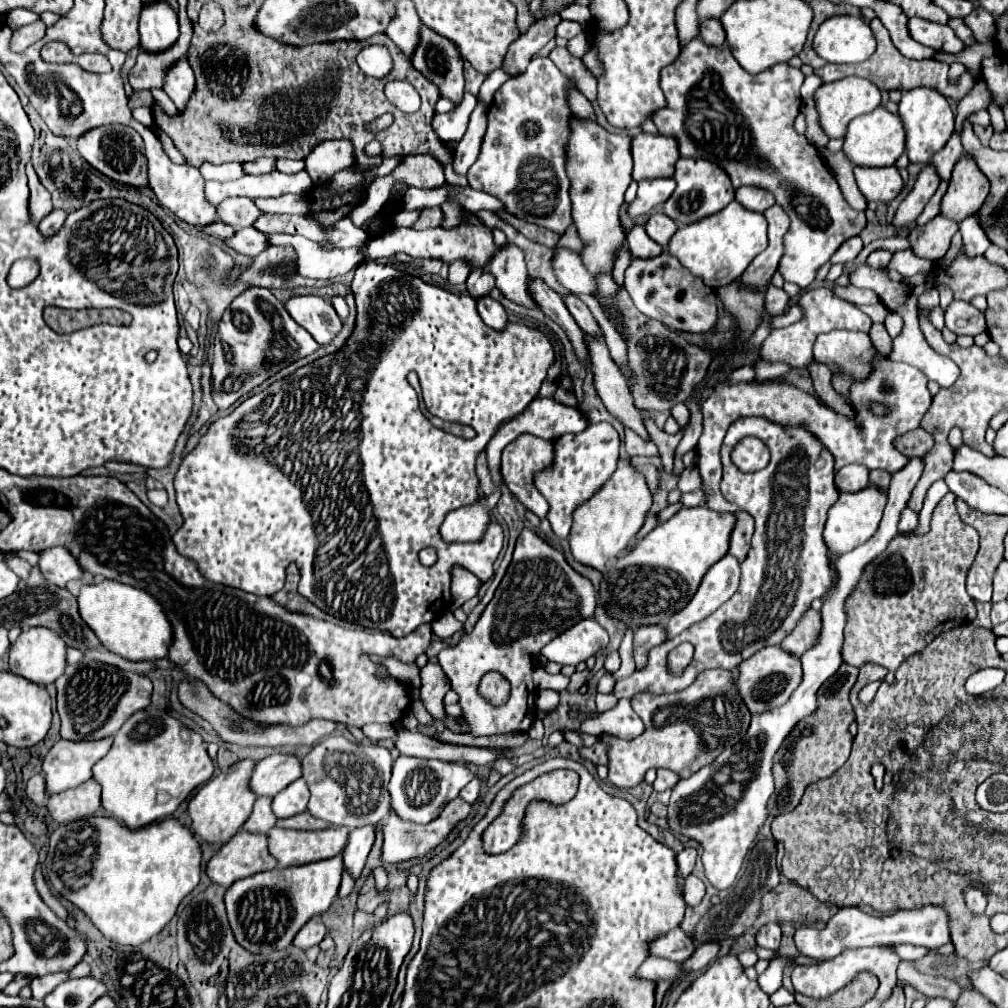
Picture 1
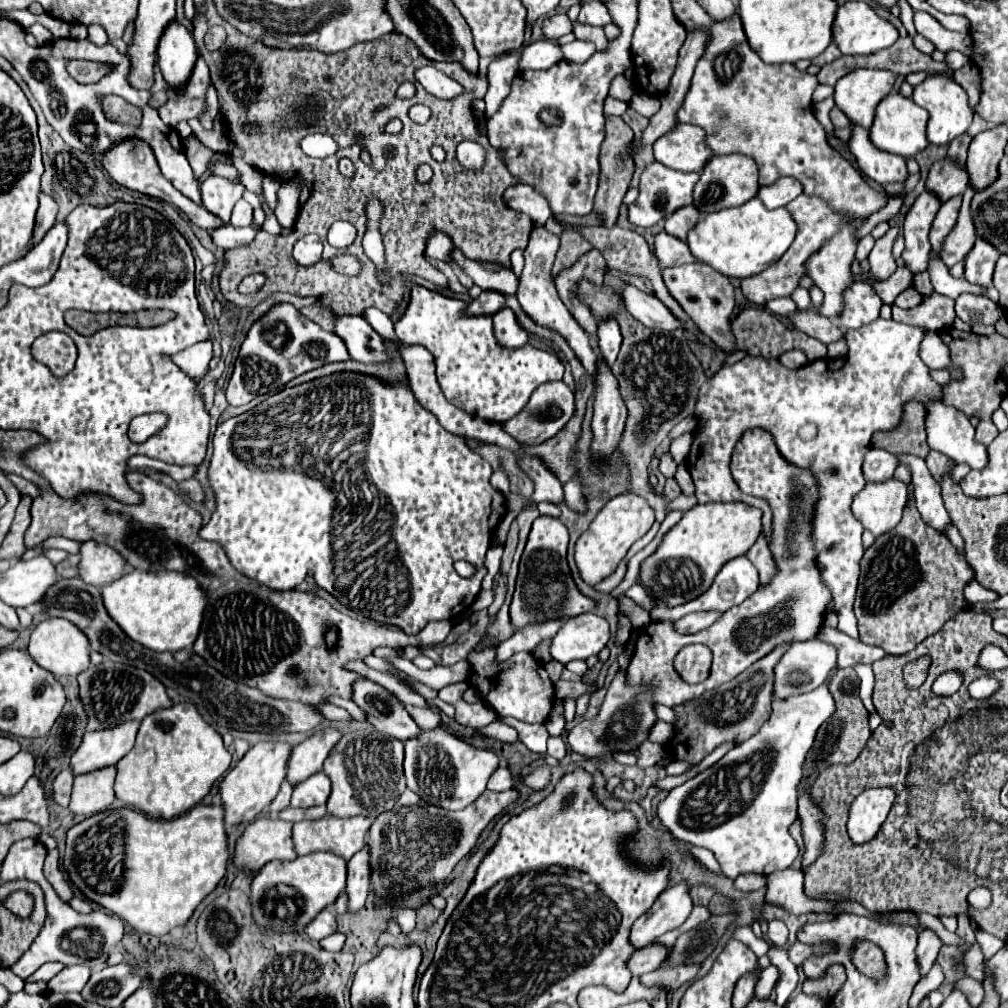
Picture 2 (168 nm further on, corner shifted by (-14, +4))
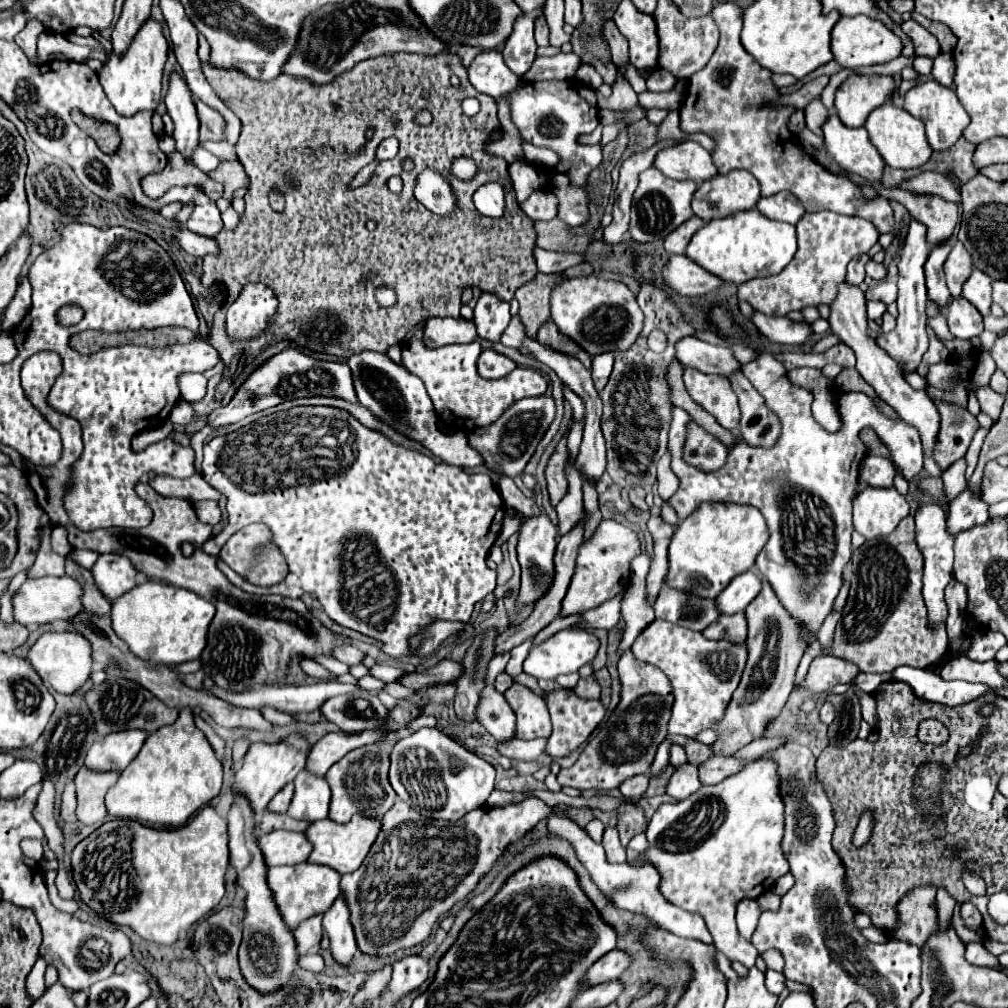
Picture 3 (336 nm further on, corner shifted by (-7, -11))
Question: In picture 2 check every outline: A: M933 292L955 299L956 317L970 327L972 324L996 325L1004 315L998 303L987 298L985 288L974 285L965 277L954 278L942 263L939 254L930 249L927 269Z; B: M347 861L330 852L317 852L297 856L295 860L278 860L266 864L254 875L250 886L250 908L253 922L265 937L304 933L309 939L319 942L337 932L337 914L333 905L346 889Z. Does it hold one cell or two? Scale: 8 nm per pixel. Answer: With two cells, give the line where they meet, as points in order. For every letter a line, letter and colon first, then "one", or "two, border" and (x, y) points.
A: two, border (984, 295), (962, 292), (955, 299)
B: two, border (332, 906), (327, 906), (304, 929), (304, 932)

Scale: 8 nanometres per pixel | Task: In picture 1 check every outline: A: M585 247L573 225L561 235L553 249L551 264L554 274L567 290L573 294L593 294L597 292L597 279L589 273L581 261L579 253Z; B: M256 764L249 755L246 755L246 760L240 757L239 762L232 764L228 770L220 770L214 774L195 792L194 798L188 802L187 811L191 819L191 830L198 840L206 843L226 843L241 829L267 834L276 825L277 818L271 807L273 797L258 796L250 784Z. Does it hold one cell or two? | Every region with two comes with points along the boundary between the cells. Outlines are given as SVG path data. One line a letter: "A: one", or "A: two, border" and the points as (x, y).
A: two, border (555, 249), (566, 247), (578, 254)
B: two, border (259, 796), (253, 803), (249, 816), (242, 824), (243, 828)

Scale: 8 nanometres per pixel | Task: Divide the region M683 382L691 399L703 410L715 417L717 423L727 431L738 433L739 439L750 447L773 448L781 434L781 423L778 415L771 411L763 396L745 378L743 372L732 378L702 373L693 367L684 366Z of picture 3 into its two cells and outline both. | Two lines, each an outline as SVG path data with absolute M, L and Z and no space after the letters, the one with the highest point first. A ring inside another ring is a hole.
M684 366L683 382L695 403L713 415L721 427L738 433L740 408L737 394L731 388L728 378L702 373L693 367Z
M743 372L728 378L740 408L738 437L750 447L773 448L781 434L778 415L771 411L763 396L745 378Z

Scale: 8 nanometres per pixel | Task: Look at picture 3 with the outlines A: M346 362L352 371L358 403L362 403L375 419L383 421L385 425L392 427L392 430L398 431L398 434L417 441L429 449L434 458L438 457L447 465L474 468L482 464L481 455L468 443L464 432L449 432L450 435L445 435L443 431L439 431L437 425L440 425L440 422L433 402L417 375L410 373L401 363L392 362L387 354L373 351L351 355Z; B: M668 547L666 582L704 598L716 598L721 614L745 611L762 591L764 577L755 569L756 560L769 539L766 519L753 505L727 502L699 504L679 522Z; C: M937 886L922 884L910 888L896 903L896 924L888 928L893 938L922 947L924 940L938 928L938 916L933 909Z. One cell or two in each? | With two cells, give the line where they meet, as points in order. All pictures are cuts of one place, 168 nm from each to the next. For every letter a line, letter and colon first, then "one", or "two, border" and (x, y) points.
A: one
B: two, border (754, 569), (752, 568), (737, 574), (716, 598)
C: one

